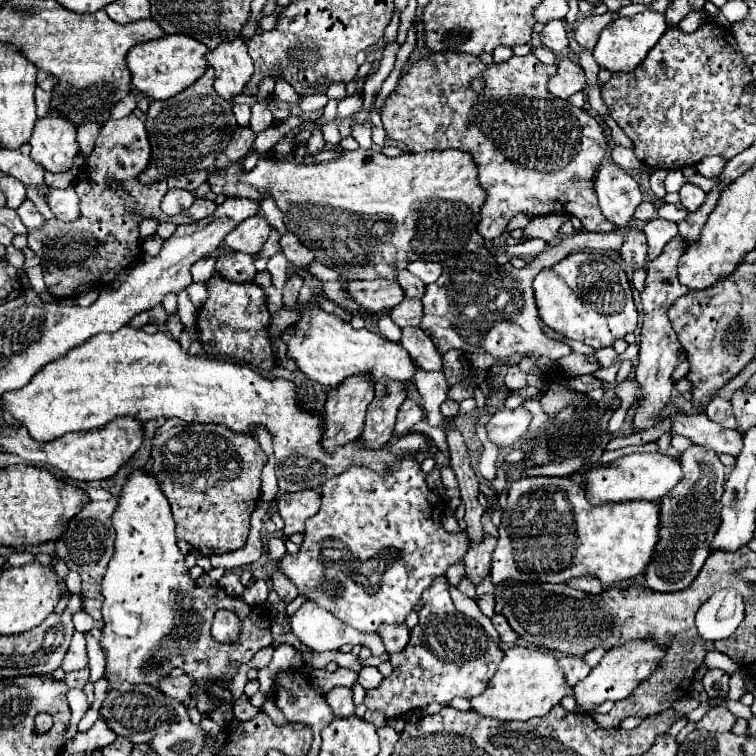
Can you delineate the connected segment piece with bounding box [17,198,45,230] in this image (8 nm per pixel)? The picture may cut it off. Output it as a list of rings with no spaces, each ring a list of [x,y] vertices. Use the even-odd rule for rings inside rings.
[[[29,198],[17,208],[17,214],[23,220],[23,224],[27,226],[27,230],[37,230],[37,228],[41,228],[45,224],[45,218],[37,212],[35,204]]]

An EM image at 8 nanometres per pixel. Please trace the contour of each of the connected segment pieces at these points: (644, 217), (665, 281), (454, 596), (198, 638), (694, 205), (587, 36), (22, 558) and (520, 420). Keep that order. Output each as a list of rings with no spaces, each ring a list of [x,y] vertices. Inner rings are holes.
[[[643,202],[635,210],[635,218],[641,220],[641,222],[649,222],[653,216],[655,216],[655,204],[653,202]]]
[[[677,236],[677,238],[667,242],[665,250],[653,262],[649,262],[647,284],[645,284],[645,292],[641,294],[645,316],[643,316],[643,328],[641,328],[641,348],[639,348],[639,358],[637,358],[639,364],[635,368],[635,380],[643,386],[645,398],[637,406],[635,430],[645,430],[645,428],[651,428],[653,424],[659,422],[657,414],[671,400],[671,392],[673,392],[671,374],[685,360],[685,350],[683,350],[681,342],[677,340],[677,334],[675,334],[675,330],[667,318],[669,306],[677,298],[681,298],[685,292],[689,292],[687,286],[681,286],[677,282],[677,260],[683,256],[685,246],[687,246],[687,242],[681,236]]]
[[[451,586],[449,588],[449,592],[451,592],[451,600],[453,600],[453,604],[457,606],[457,610],[459,612],[463,612],[465,616],[471,616],[471,618],[475,618],[483,628],[485,628],[485,632],[489,632],[491,634],[491,638],[499,644],[501,640],[499,640],[499,634],[497,634],[497,630],[493,628],[493,624],[491,624],[491,620],[487,618],[487,616],[483,616],[481,614],[481,610],[479,610],[479,606],[477,606],[477,602],[473,600],[473,598],[467,598],[465,594],[461,594],[455,586]]]
[[[133,472],[129,480],[125,482],[119,506],[113,514],[113,528],[117,532],[115,538],[115,554],[109,562],[107,574],[103,578],[103,636],[101,636],[101,648],[107,654],[105,656],[105,678],[109,680],[107,692],[117,690],[121,682],[129,684],[149,684],[157,686],[161,678],[165,678],[173,668],[181,668],[187,672],[193,680],[209,680],[209,682],[223,682],[227,674],[233,678],[239,672],[239,666],[249,662],[257,650],[271,646],[271,626],[261,626],[263,622],[269,622],[269,610],[265,610],[265,616],[261,616],[261,608],[247,604],[241,596],[231,596],[223,588],[203,588],[197,586],[195,580],[189,576],[189,568],[185,566],[185,556],[177,548],[177,536],[175,536],[175,522],[171,516],[171,506],[167,498],[161,492],[161,486],[157,478],[149,472]],[[217,610],[233,610],[239,620],[243,622],[239,640],[227,644],[217,642],[211,636],[211,622]]]
[[[691,182],[683,184],[683,188],[679,190],[679,194],[681,194],[681,204],[683,204],[689,212],[697,210],[697,208],[705,202],[705,192],[703,192],[699,186],[691,184]]]
[[[605,12],[601,16],[597,14],[591,14],[587,18],[583,18],[577,28],[575,28],[575,40],[587,48],[587,50],[593,50],[595,44],[597,44],[597,38],[601,34],[601,30],[613,20],[613,16],[617,16],[617,12]]]
[[[13,552],[10,556],[7,557],[7,561],[11,566],[19,567],[24,566],[29,562],[33,562],[35,556],[30,552]]]
[[[505,408],[501,412],[495,412],[493,418],[487,424],[489,438],[499,448],[509,448],[519,438],[523,438],[523,434],[527,432],[531,420],[533,420],[533,416],[525,408],[517,408],[517,410],[507,410]]]

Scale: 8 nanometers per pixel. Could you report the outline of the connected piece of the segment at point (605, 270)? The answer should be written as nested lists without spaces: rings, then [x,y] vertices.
[[[589,252],[569,254],[555,266],[541,270],[533,280],[533,288],[535,288],[535,300],[539,306],[541,320],[551,330],[559,332],[561,336],[571,338],[571,340],[581,340],[583,344],[595,350],[611,346],[617,338],[625,338],[637,328],[637,308],[633,304],[631,284],[627,280],[627,274],[621,268],[621,264],[617,264],[605,254],[589,254]]]

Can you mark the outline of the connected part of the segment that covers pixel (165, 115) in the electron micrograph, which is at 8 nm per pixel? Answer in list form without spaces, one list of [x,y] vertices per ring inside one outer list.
[[[207,68],[207,72],[181,94],[169,100],[151,100],[145,126],[151,144],[151,158],[149,166],[139,174],[139,182],[153,184],[169,176],[185,174],[187,168],[193,172],[205,168],[211,170],[217,156],[225,152],[229,138],[233,138],[237,120],[233,118],[231,104],[213,90],[213,70]]]

